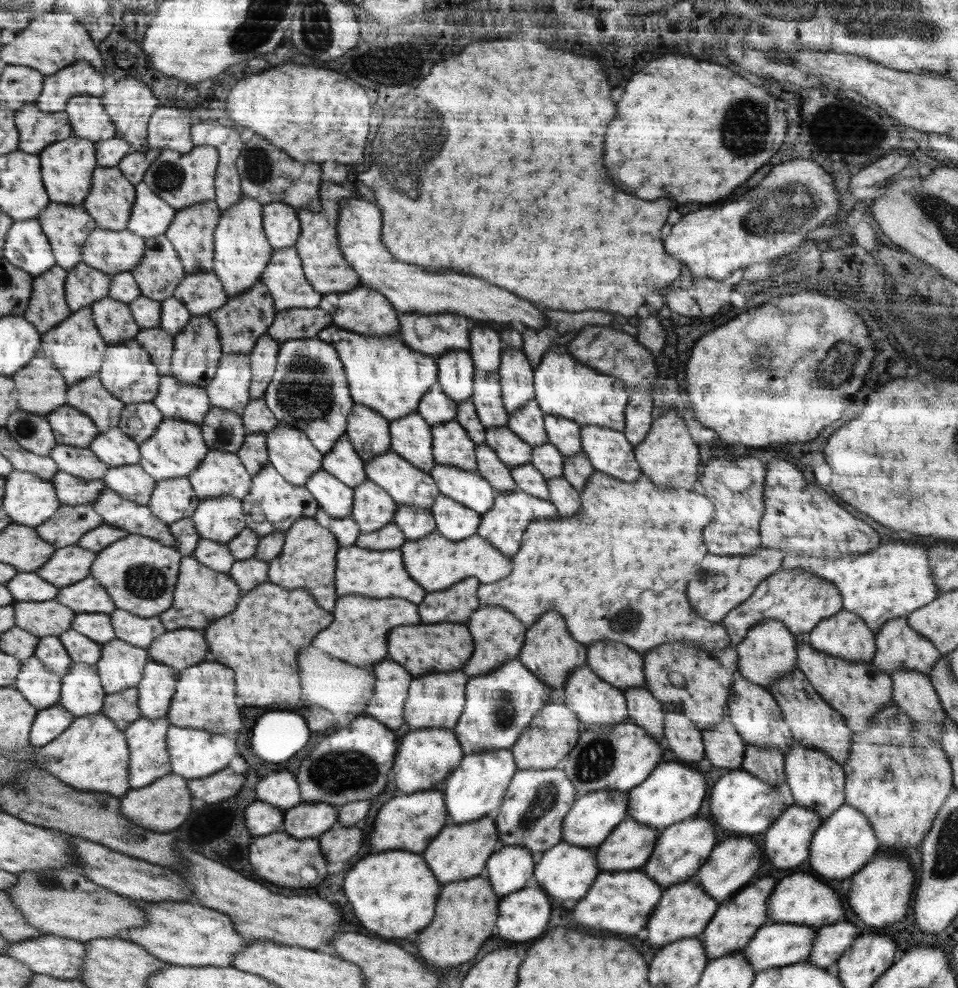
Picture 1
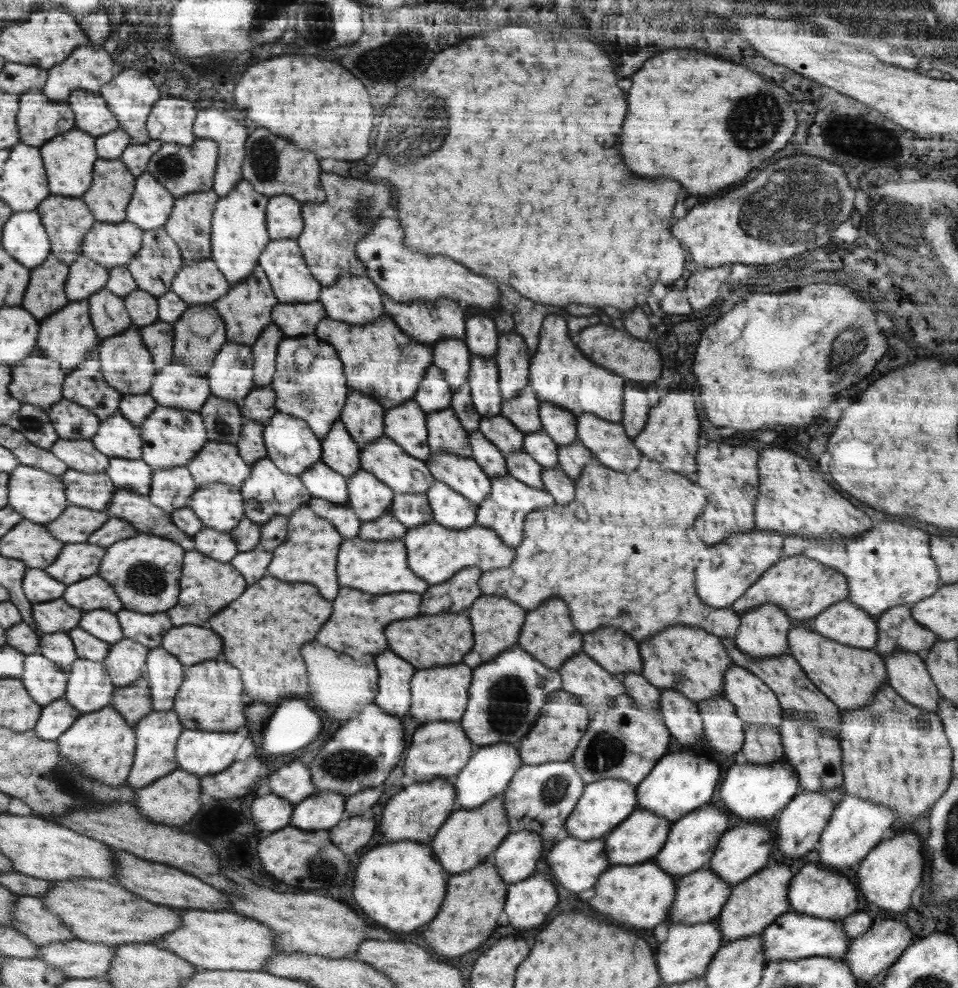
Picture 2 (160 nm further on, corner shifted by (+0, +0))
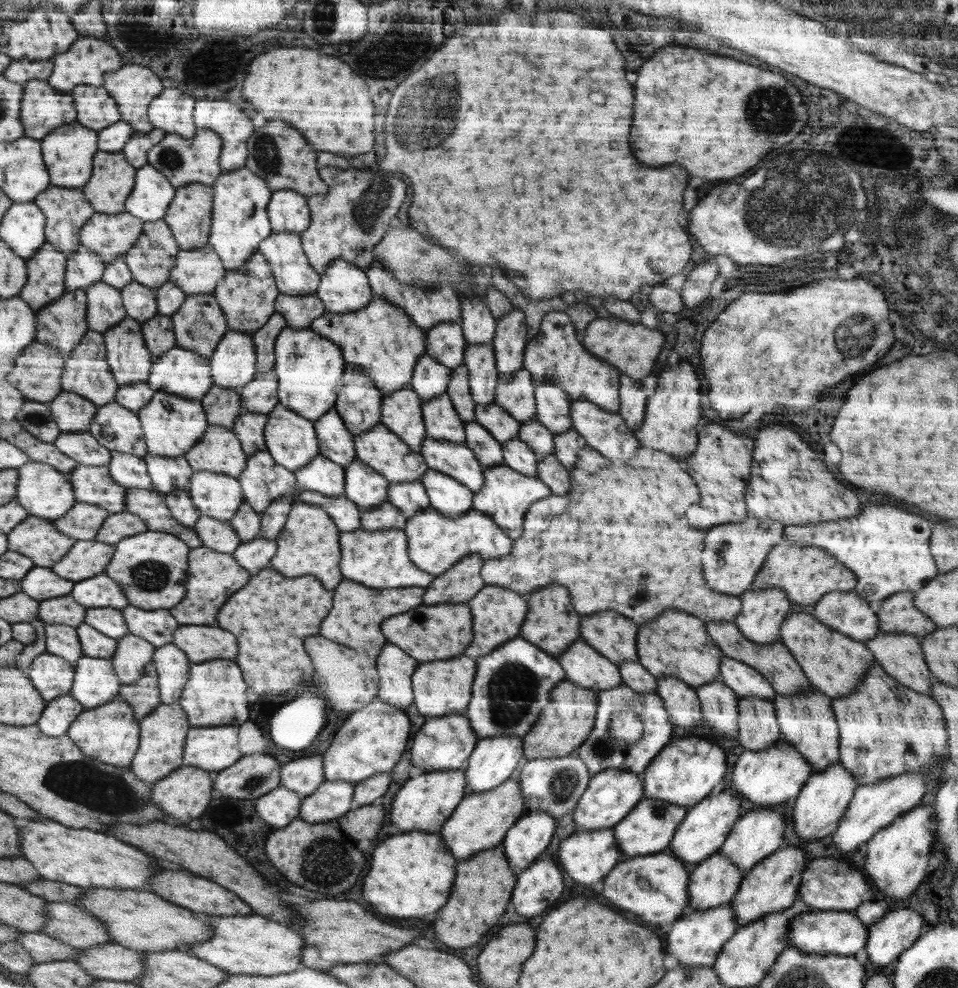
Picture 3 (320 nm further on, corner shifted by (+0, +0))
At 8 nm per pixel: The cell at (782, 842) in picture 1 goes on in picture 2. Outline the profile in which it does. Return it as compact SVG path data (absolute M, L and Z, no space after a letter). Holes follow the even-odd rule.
M842 788L829 791L816 791L807 793L798 793L782 810L778 818L778 828L775 836L776 846L790 858L800 858L806 852L812 852L817 849L822 831L827 827L834 809L838 803L845 797L845 790Z

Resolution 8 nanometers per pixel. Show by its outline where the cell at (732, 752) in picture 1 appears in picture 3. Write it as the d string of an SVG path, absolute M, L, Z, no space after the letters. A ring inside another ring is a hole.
M720 679L695 689L701 704L704 725L718 734L736 739L739 734L738 698Z

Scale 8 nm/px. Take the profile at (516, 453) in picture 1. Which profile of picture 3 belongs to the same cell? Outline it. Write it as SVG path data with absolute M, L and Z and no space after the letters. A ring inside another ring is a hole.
M496 402L475 405L475 421L486 428L499 443L515 439L521 425Z

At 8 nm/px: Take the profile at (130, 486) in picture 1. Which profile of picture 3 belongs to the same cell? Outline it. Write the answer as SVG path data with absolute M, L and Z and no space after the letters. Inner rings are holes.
M111 451L109 473L120 486L152 489L153 482L147 471L146 461L139 456L125 452Z

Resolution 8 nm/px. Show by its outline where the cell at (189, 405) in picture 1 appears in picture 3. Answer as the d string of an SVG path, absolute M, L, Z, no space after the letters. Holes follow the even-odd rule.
M178 345L154 361L146 381L155 392L168 391L185 399L199 401L214 384L210 358Z

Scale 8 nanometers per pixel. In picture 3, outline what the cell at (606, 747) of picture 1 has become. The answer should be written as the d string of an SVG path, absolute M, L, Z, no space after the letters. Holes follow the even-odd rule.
M625 685L616 686L616 688L597 693L595 726L591 730L591 735L587 741L576 750L576 754L583 759L592 774L606 769L620 769L642 776L652 759L656 758L656 755L672 741L672 728L674 726L670 722L664 702L655 692L638 693ZM622 710L636 713L640 716L644 725L640 741L628 746L627 749L614 742L609 733L612 713L622 712Z

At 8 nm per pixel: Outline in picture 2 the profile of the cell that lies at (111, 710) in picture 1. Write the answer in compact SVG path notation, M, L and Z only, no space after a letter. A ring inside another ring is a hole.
M143 676L131 686L116 688L110 706L134 728L141 718L153 711L150 695L148 680Z

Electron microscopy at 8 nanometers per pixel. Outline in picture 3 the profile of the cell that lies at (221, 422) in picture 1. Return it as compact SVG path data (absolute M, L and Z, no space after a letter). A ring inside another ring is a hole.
M213 384L210 392L201 400L209 425L232 429L240 413L241 396L234 389L225 389Z

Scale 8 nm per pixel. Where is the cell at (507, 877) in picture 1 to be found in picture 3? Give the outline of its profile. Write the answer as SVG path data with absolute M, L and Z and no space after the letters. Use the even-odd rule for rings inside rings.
M525 812L503 841L502 848L505 850L509 865L523 871L538 860L540 854L550 844L554 836L554 828L556 828L556 820L550 814Z

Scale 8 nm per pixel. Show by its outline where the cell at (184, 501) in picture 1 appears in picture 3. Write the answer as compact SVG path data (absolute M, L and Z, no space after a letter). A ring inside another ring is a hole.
M147 452L143 459L146 461L154 491L166 496L172 490L186 490L188 481L194 472L183 456L163 457Z

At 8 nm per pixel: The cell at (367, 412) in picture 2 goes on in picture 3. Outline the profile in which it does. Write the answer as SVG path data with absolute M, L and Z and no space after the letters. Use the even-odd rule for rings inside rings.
M346 365L334 408L353 435L366 433L380 424L380 406L383 406L380 391L368 375Z

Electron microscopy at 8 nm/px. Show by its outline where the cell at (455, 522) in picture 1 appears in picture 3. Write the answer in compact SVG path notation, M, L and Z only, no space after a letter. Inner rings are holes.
M429 468L421 483L426 489L429 506L447 517L457 517L473 508L473 492L459 480Z

